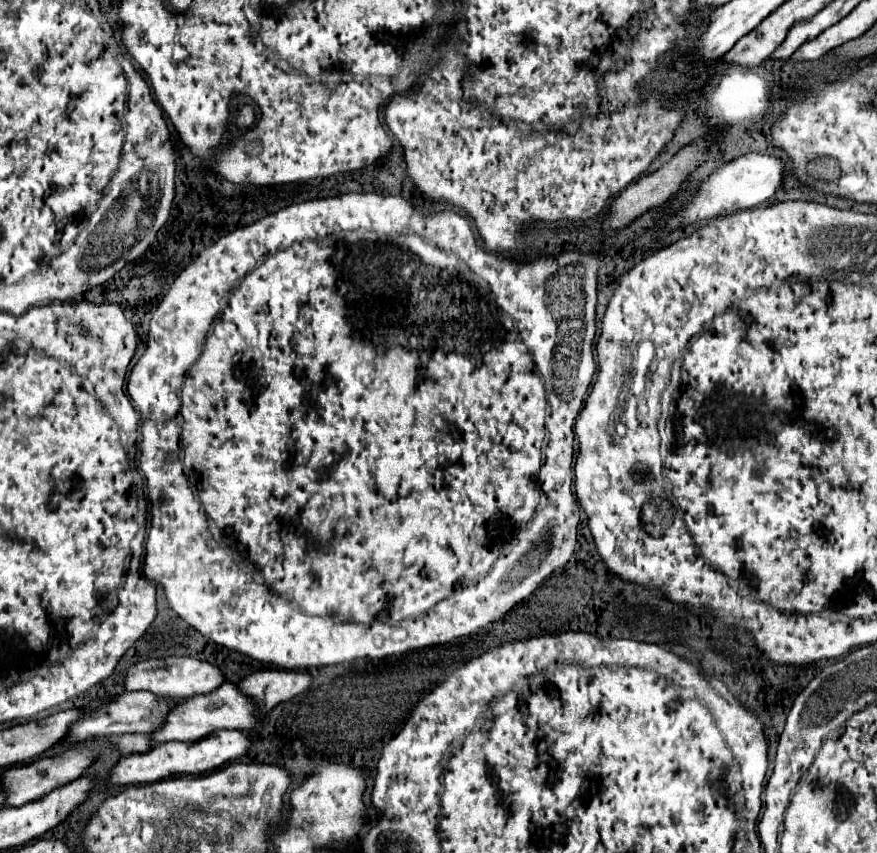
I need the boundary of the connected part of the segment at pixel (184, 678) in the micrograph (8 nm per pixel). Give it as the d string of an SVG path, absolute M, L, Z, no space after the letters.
M172 656L172 658L148 658L130 666L124 678L124 690L126 692L148 690L158 698L180 700L180 698L190 698L194 694L206 694L210 690L216 690L222 682L224 682L224 676L216 666L194 660L194 658Z

